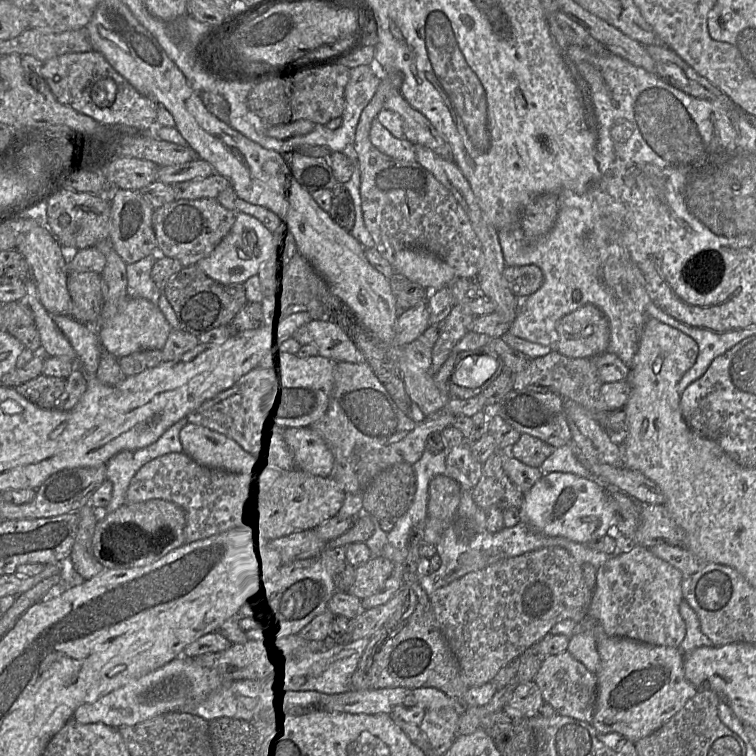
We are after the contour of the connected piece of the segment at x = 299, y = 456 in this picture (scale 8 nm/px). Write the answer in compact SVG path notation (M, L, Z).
M294 428L288 432L297 469L324 478L332 477L334 456L322 437L312 428Z

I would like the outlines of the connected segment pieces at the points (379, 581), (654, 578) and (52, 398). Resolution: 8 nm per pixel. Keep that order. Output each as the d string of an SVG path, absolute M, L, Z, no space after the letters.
M383 556L373 557L366 565L356 568L354 586L349 592L360 600L378 594L394 570L393 563Z
M631 544L597 569L588 618L596 620L609 636L628 638L649 645L679 648L686 633L685 622L679 610L683 599L681 572L655 556L649 548Z
M41 374L14 388L39 408L52 409L65 390L65 382L65 379Z

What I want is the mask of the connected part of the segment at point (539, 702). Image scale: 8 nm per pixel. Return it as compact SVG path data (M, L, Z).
M535 681L517 684L509 702L503 710L509 715L531 718L537 716L544 704L540 688Z

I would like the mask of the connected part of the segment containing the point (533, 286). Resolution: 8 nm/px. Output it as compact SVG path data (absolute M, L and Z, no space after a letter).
M535 265L507 266L503 271L509 289L518 298L535 293L543 284L542 270Z

